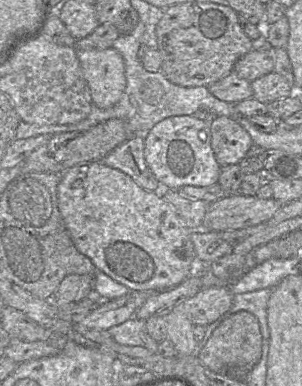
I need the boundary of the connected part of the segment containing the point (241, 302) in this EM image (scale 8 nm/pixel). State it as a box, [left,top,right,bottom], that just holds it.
[197,288,272,351]

